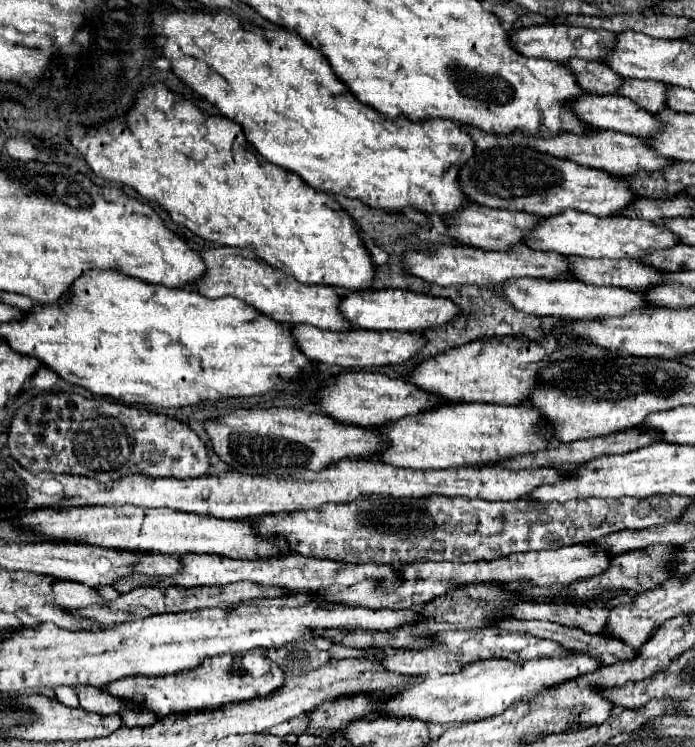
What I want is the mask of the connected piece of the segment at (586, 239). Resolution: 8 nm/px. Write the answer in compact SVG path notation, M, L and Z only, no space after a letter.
M566 210L556 216L544 218L544 222L540 222L540 226L536 226L536 230L532 230L528 238L524 238L524 244L532 250L544 250L544 252L576 254L586 258L634 258L636 260L654 250L672 248L674 244L678 244L678 238L666 228L652 222L626 218L626 216L600 218L586 212Z

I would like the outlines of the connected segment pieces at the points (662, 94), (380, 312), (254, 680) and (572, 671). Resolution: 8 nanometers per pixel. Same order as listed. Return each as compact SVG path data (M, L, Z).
M624 78L622 86L618 88L620 96L626 96L628 100L636 102L646 112L660 112L666 106L666 84L660 82L644 82L644 80L632 80Z
M364 290L364 292L350 292L340 300L340 314L354 326L354 328L368 328L368 330L402 330L402 332L422 332L424 328L434 328L450 322L456 318L458 310L454 302L448 298L434 298L428 294L408 292L408 290Z
M224 654L224 658L210 658L204 666L196 666L196 670L184 670L184 674L168 674L164 678L148 678L148 676L132 676L110 682L104 686L104 692L112 694L114 698L128 700L138 708L152 710L158 718L168 714L184 714L202 708L216 708L228 702L242 702L252 700L258 696L266 696L278 690L284 684L282 670L270 662L262 654Z
M570 650L566 656L546 656L534 660L508 660L508 658L488 658L476 660L464 666L456 674L444 674L438 678L424 680L422 684L414 686L414 694L408 698L396 696L390 700L380 702L380 710L386 716L412 716L424 722L440 722L440 724L462 724L472 720L490 718L502 714L508 706L532 700L542 688L560 684L564 680L594 672L602 666L600 660L592 658L588 652Z

